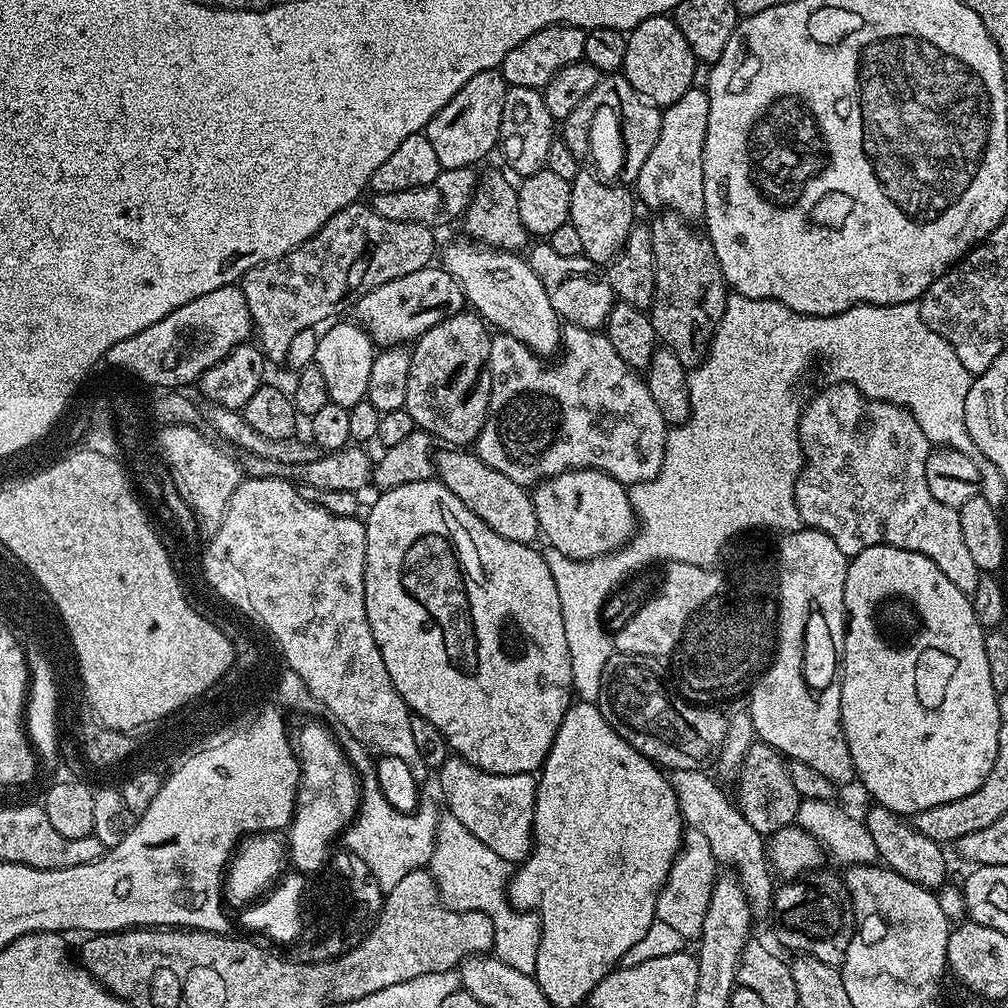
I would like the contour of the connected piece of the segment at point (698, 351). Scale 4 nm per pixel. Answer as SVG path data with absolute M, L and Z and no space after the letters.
M664 210L657 216L660 217L650 224L656 263L656 296L652 299L650 309L652 325L659 343L678 354L678 362L682 362L685 368L691 370L701 364L708 355L708 348L716 335L716 327L722 322L722 314L728 305L730 289L722 274L722 266L718 266L714 246L708 241L707 235L699 227L683 220L677 212Z

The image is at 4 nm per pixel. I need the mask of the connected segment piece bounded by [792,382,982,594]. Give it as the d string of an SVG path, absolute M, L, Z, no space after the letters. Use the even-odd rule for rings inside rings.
M832 382L829 385L809 404L805 403L800 414L800 449L804 451L804 466L792 486L792 502L801 521L834 538L838 550L849 558L882 543L922 554L930 558L930 562L934 562L958 590L971 594L982 573L978 566L974 566L974 557L966 547L959 511L946 506L946 502L938 502L938 498L930 494L930 485L926 482L930 441L926 434L922 434L922 426L918 426L911 412L900 404L869 400L852 384Z

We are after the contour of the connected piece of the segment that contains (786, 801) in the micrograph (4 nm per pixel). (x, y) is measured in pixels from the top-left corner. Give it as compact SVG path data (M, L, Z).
M763 742L752 743L750 750L744 756L744 766L738 773L739 780L738 807L754 830L761 834L771 834L795 825L802 797L794 788L794 782L790 782L788 760L775 748Z

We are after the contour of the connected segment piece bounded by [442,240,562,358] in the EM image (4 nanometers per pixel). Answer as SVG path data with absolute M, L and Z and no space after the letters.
M456 240L442 248L442 266L460 283L465 301L493 329L518 338L541 358L555 357L562 348L562 321L527 259L515 252L467 243Z

